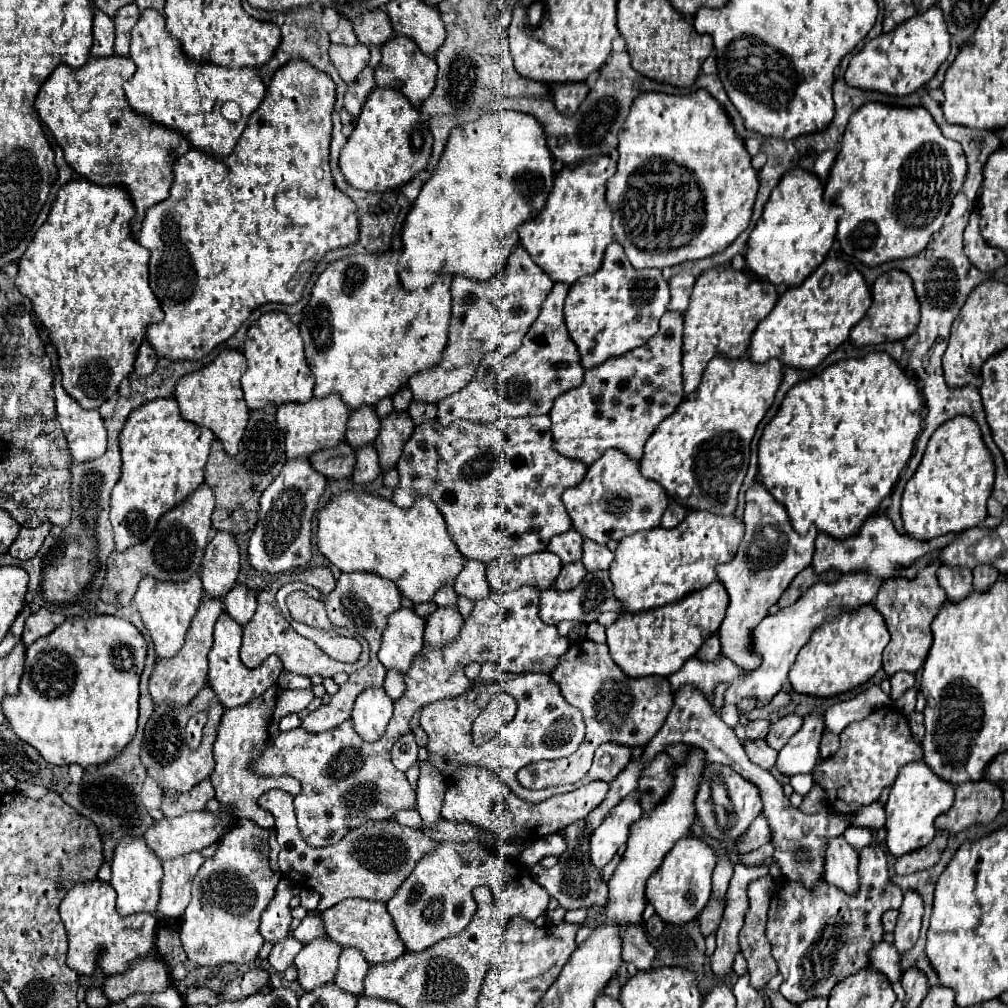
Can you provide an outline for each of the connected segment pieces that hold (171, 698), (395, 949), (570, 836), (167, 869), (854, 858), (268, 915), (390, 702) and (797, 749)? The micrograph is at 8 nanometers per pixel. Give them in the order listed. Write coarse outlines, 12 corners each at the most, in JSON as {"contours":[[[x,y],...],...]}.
{"contours":[[[204,597],[182,649],[158,659],[154,703],[186,705],[208,681],[212,631],[222,609]],[[344,899],[322,913],[326,935],[368,963],[406,947],[382,901]],[[584,819],[566,827],[566,851],[534,879],[564,909],[608,905],[590,861]],[[200,853],[164,861],[156,913],[180,917],[190,903],[190,887]],[[842,835],[826,843],[824,879],[858,887],[858,853]],[[282,879],[260,917],[260,935],[278,943],[290,933],[292,883]],[[384,687],[364,689],[352,711],[356,731],[376,741],[394,713]],[[814,707],[780,749],[776,767],[792,777],[812,773],[824,731]]]}

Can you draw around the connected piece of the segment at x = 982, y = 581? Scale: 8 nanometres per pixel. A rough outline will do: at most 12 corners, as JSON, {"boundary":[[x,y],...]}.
{"boundary":[[988,563],[974,567],[974,589],[988,589],[998,569]]}

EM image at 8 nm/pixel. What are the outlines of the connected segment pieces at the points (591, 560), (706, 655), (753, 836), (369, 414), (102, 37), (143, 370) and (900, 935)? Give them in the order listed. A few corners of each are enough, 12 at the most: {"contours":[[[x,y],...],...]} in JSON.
{"contours":[[[584,539],[582,563],[586,571],[608,569],[614,553]],[[715,632],[706,639],[696,654],[714,661],[720,652],[720,636]],[[760,815],[744,837],[738,853],[750,853],[770,843],[770,827]],[[362,405],[350,413],[346,441],[372,443],[380,419]],[[94,7],[94,57],[114,55],[114,21]],[[144,339],[138,349],[136,375],[150,375],[158,355]],[[906,891],[894,929],[894,947],[904,953],[920,933],[924,903]]]}

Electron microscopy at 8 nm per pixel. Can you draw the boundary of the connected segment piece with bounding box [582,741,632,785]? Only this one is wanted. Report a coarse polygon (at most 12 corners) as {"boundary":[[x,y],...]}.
{"boundary":[[602,743],[582,785],[614,781],[630,763],[630,747]]}

